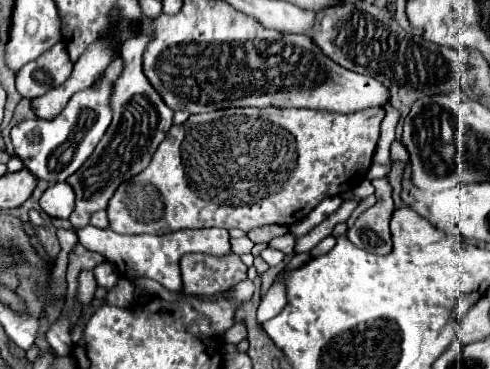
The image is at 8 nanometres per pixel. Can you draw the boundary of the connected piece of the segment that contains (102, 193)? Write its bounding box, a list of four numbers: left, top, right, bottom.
[67,33,173,231]

